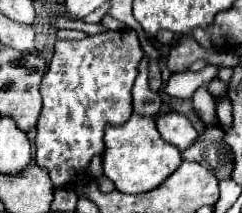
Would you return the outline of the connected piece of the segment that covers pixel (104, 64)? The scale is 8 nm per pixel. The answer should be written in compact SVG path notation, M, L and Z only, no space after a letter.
M105 30L85 40L57 40L55 54L49 64L47 74L41 82L41 96L43 96L43 110L37 120L37 136L35 136L35 162L41 168L47 168L51 174L53 188L61 186L81 186L89 176L89 162L93 156L105 150L103 134L109 124L125 124L133 114L133 100L131 88L139 74L139 64L143 60L143 46L135 30Z

